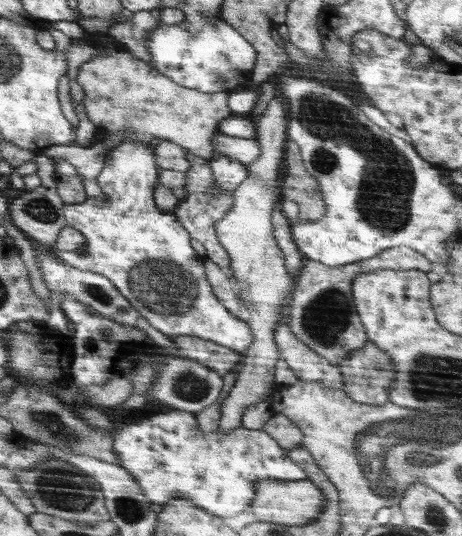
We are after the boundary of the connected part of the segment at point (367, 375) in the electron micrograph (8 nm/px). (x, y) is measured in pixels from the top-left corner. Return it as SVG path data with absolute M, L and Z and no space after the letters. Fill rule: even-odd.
M371 339L367 340L367 345L339 361L338 367L344 377L343 387L349 397L357 402L375 406L384 405L389 400L389 390L396 382L396 368L392 358Z

